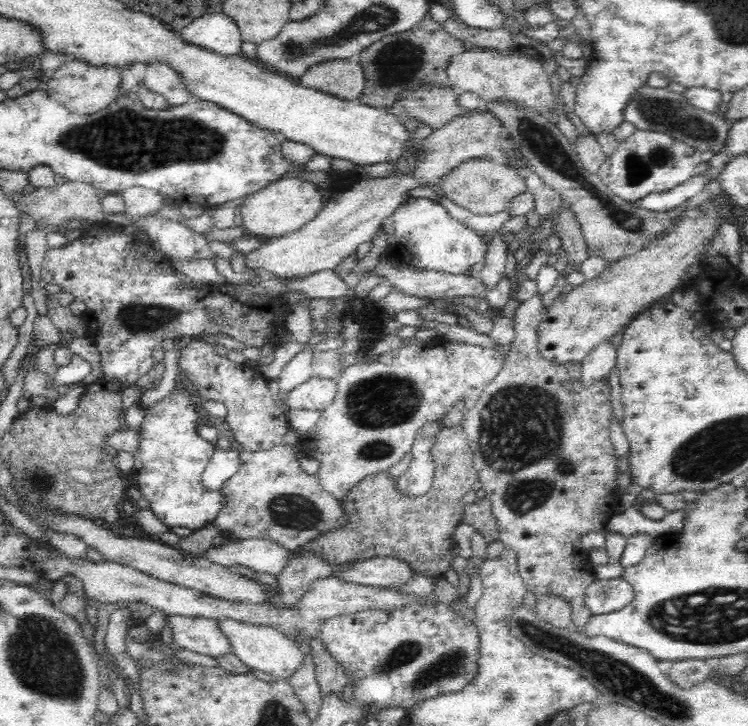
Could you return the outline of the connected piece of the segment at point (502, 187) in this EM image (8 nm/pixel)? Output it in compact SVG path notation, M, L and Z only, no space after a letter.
M486 157L471 159L456 166L441 182L444 195L452 199L458 206L467 208L472 214L496 214L510 208L514 196L523 194L526 184L517 174L505 164L492 161Z

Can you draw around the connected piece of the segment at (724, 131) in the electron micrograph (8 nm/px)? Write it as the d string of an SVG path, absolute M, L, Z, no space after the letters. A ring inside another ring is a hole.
M647 84L631 100L628 108L624 109L624 117L624 121L632 123L637 130L662 132L699 151L712 151L714 155L720 154L726 148L728 134L732 128L722 116L714 116L693 108L683 93L676 93L667 88L652 89Z

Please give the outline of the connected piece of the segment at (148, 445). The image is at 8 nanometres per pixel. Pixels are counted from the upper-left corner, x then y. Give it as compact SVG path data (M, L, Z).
M181 380L168 396L144 409L144 420L138 434L138 450L132 474L136 488L142 498L148 500L149 508L158 520L170 529L176 526L197 531L218 516L225 505L220 493L206 490L200 483L200 476L210 457L219 445L206 441L198 434L198 426L204 423L206 412L200 408L201 398L194 394L192 385Z

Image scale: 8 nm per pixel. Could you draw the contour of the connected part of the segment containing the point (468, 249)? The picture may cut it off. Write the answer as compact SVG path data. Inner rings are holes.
M408 197L388 219L382 221L380 227L386 232L386 240L394 250L400 250L402 246L408 252L406 265L445 275L470 275L470 268L483 262L489 249L485 238L450 216L444 205L429 198Z

